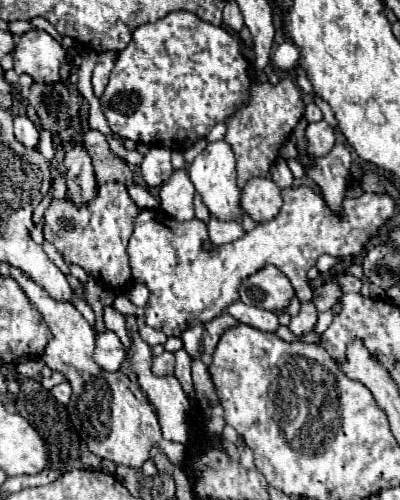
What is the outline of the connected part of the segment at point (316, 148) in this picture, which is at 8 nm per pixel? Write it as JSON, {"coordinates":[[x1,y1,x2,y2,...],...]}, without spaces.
{"coordinates":[[320,120,320,122,308,124,306,140,308,140,308,152,312,156,326,156,336,144,336,134,328,122]]}

